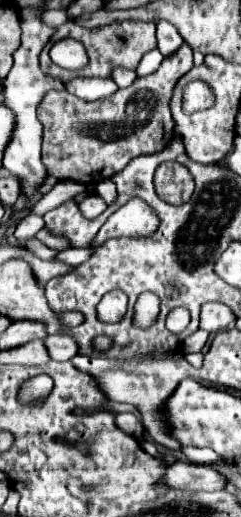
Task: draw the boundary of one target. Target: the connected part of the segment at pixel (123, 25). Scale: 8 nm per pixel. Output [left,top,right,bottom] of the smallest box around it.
[46,22,156,78]

